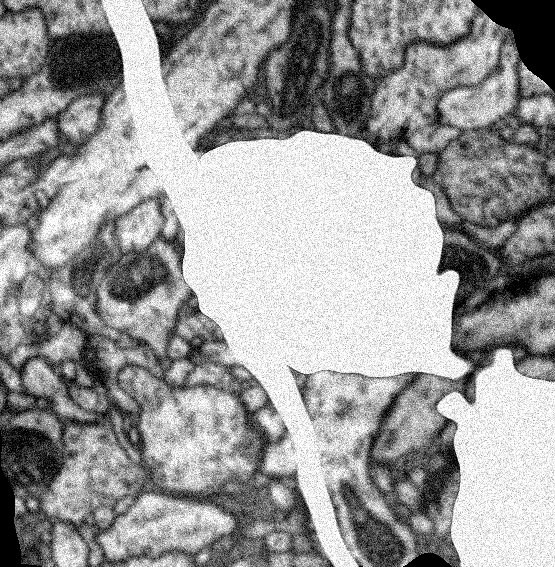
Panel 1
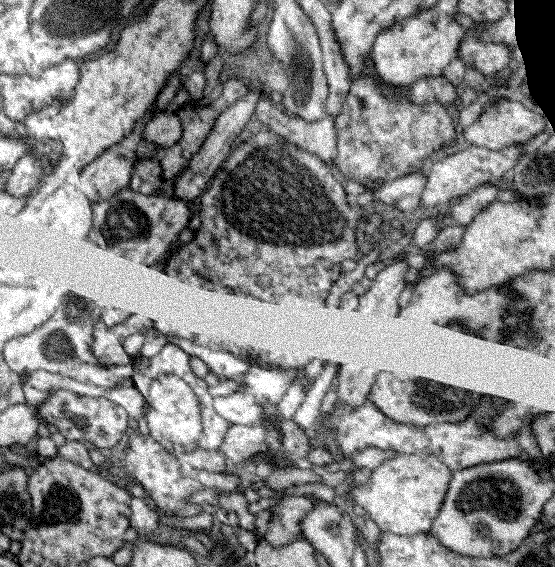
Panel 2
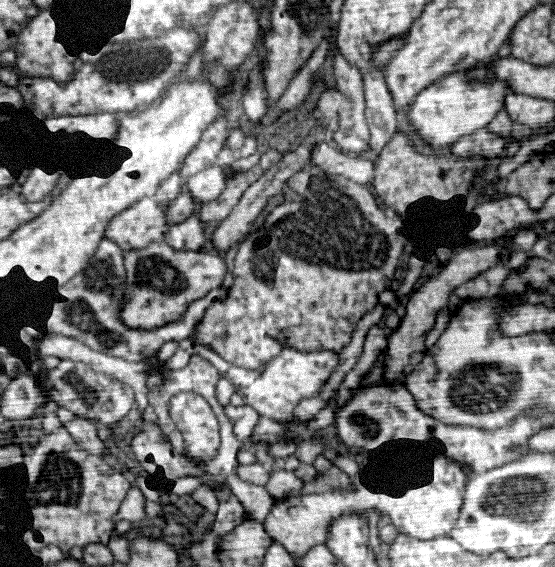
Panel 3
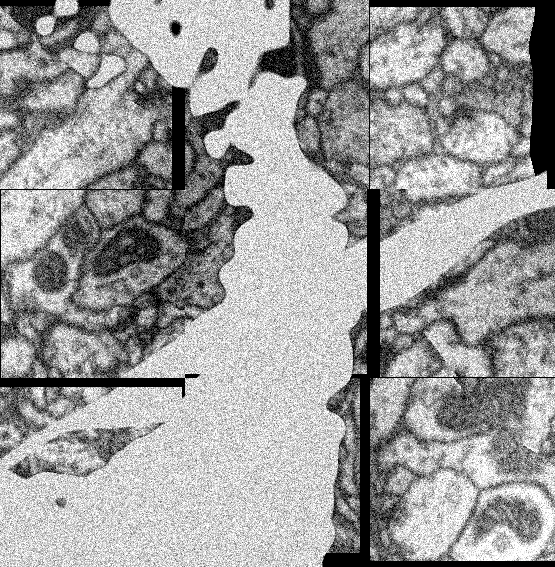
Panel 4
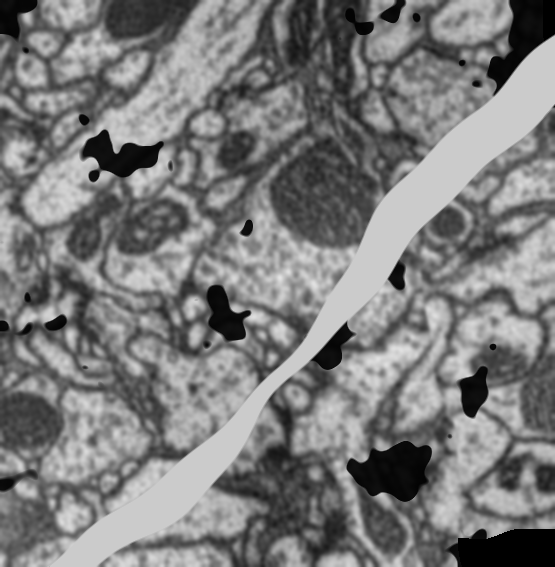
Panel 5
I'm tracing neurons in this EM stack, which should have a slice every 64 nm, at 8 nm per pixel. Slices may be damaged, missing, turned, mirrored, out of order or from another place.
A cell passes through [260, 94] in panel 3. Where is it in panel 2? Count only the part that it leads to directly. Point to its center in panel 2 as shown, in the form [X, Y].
[209, 51]

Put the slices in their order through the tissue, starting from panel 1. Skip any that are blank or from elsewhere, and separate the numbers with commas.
1, 5, 4, 2, 3

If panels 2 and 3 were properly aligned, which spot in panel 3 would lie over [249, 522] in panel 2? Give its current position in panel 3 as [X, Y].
[267, 520]

